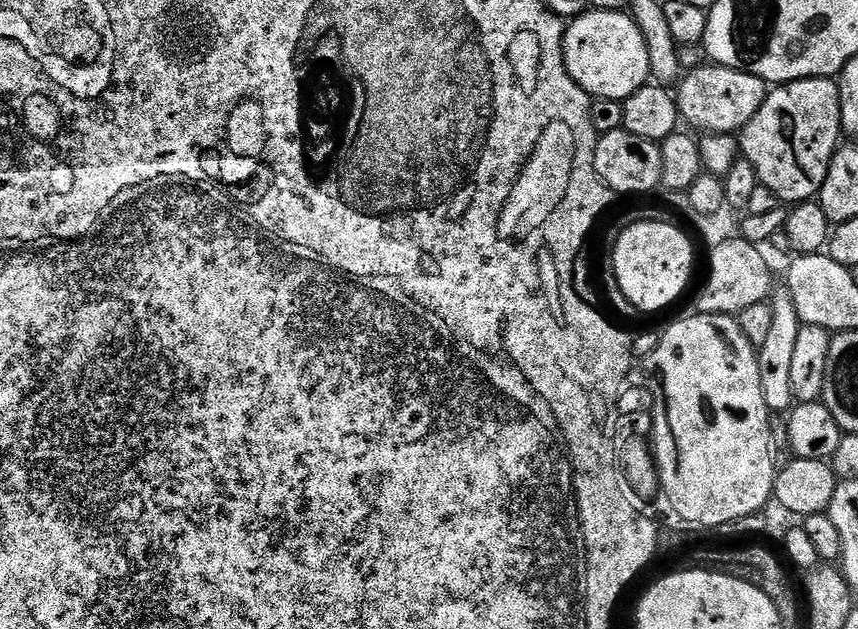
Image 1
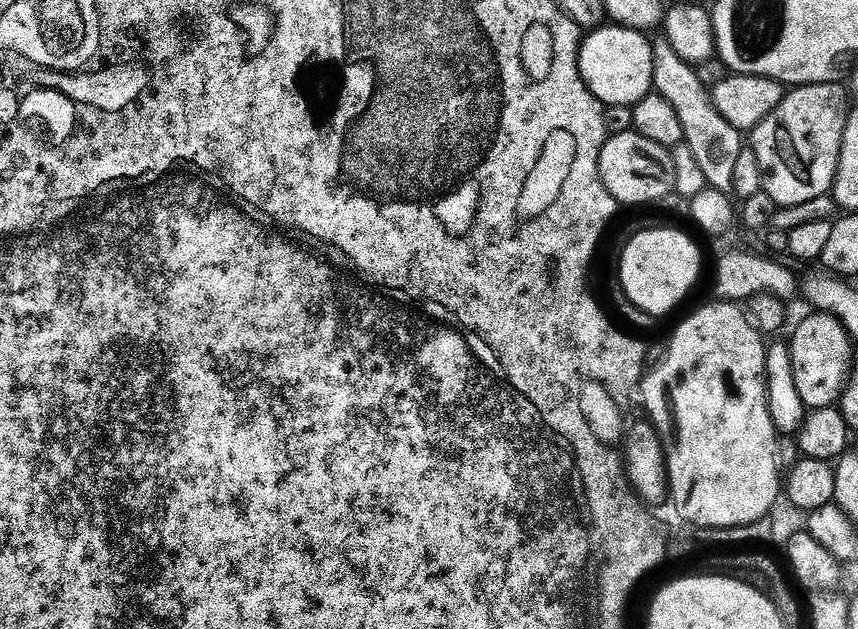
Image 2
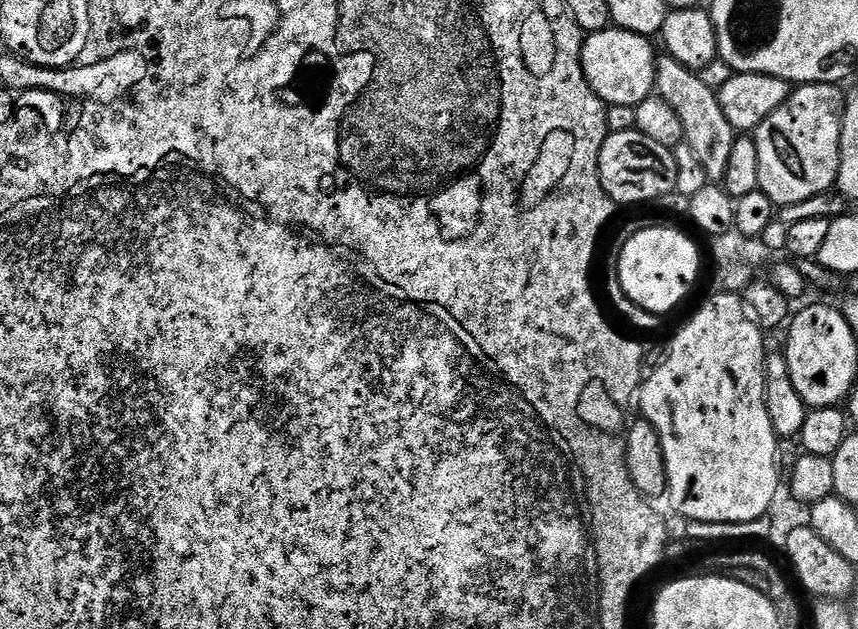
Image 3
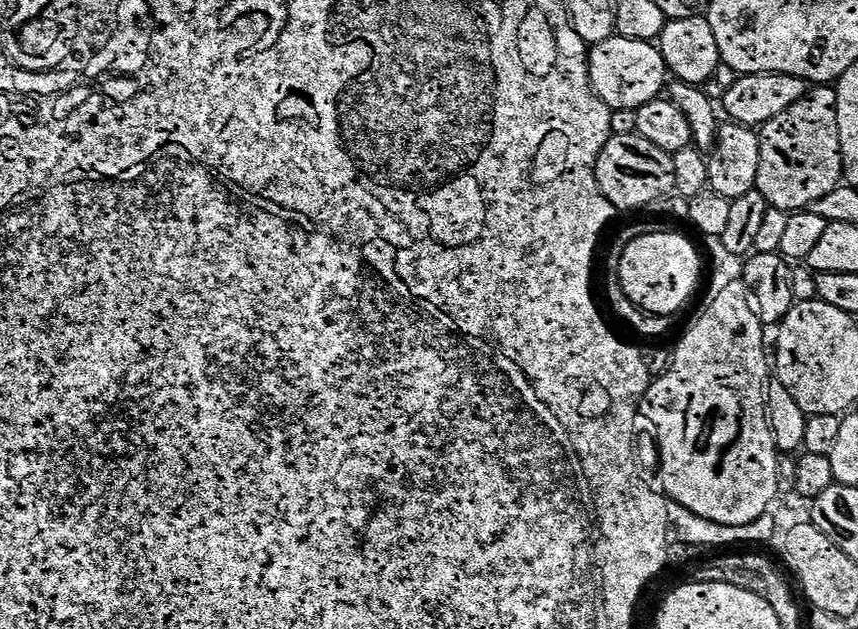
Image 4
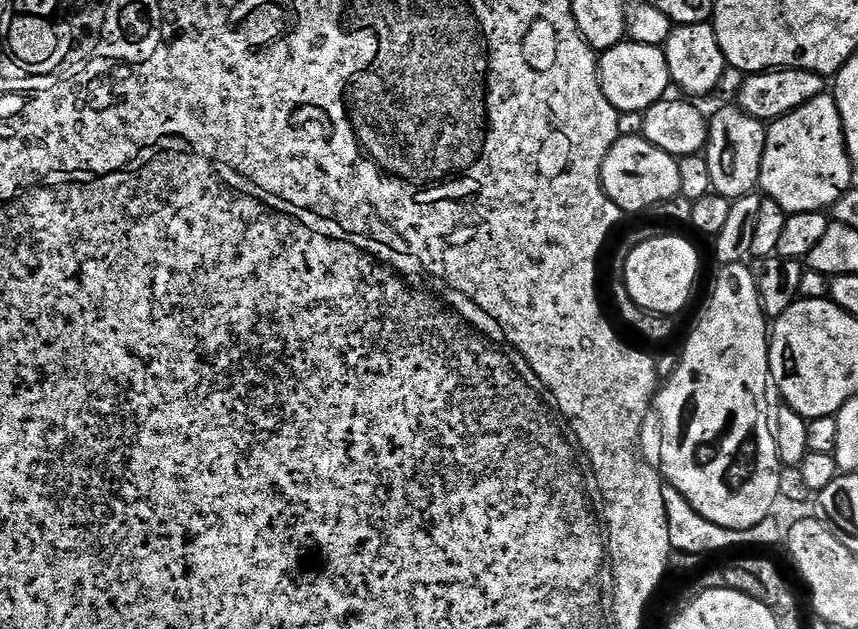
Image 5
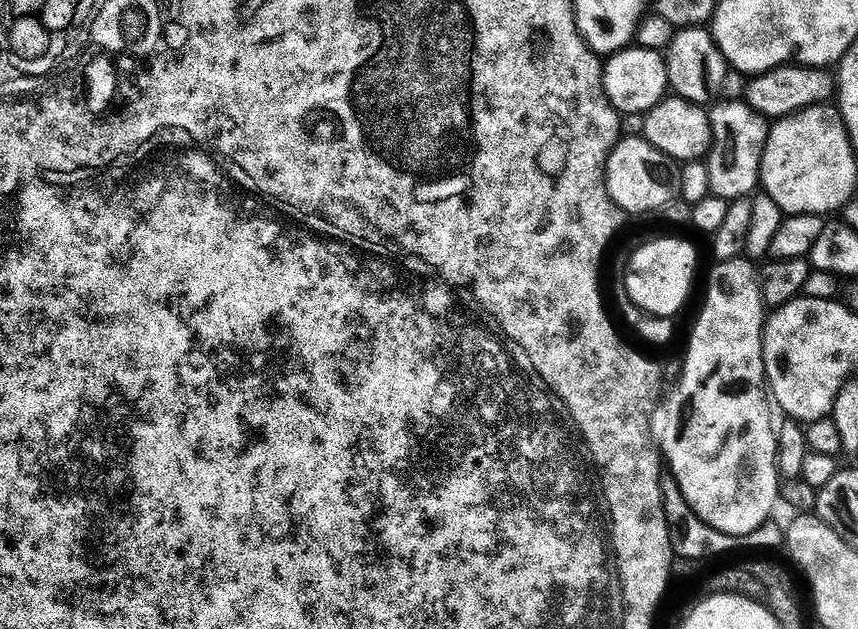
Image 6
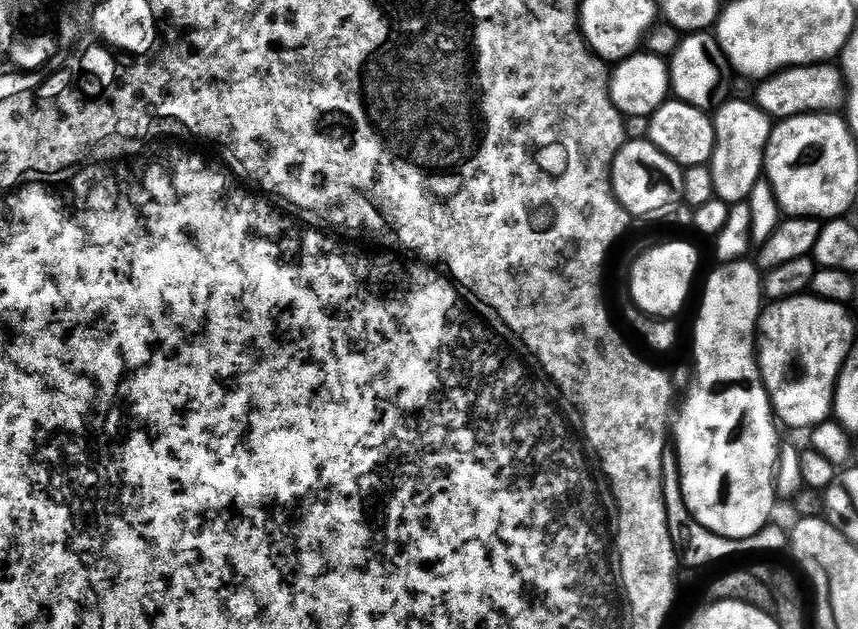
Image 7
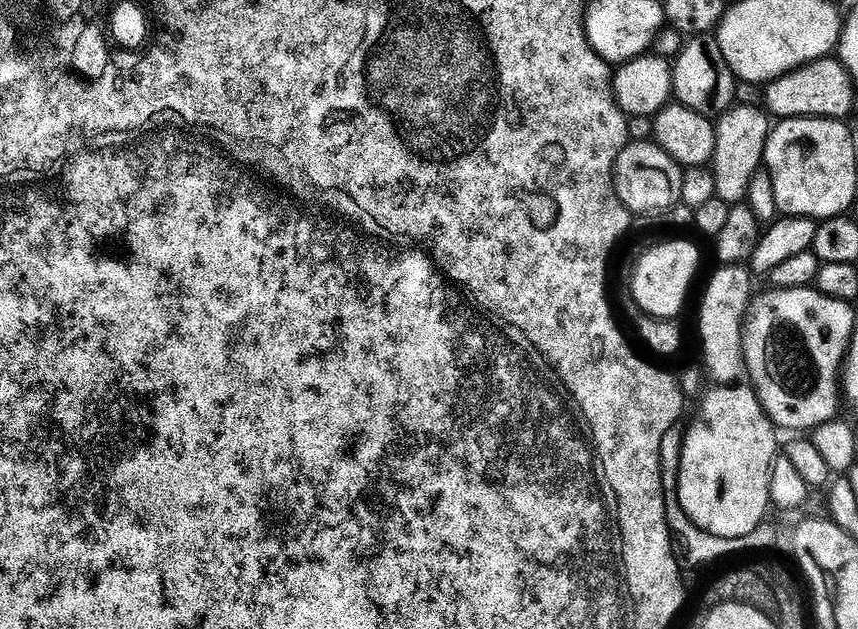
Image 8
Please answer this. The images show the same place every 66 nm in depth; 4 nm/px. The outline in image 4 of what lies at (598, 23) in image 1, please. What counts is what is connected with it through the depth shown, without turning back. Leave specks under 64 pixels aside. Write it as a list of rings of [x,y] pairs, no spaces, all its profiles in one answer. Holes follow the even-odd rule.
[[[619,34],[591,49],[590,67],[596,93],[613,110],[619,110],[619,108],[635,110],[646,106],[665,91],[670,80],[664,56],[655,43],[647,40],[628,40]]]

